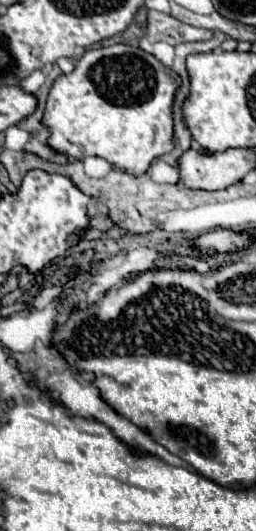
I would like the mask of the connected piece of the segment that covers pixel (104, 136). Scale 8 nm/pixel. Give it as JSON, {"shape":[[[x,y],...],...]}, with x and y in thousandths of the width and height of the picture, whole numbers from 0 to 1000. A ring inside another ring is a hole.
{"shape":[[[520,85],[348,92],[270,141],[215,149],[168,232],[191,235],[191,273],[285,299],[355,292],[418,299],[449,318],[559,330],[598,299],[676,284],[676,190],[707,145]]]}

